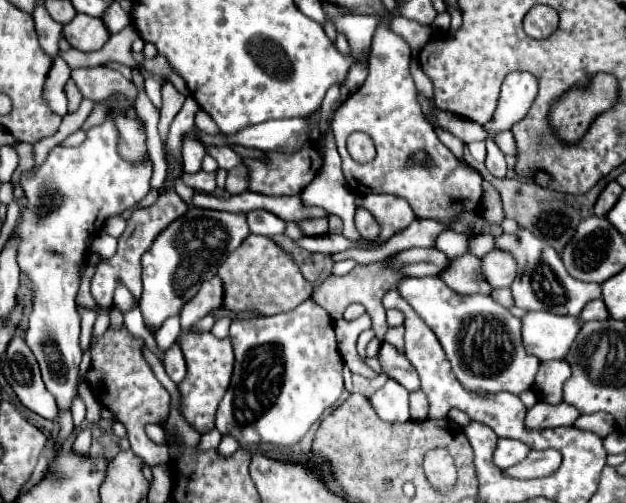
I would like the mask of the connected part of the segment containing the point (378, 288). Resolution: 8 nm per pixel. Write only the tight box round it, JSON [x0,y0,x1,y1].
[312,261,402,339]

